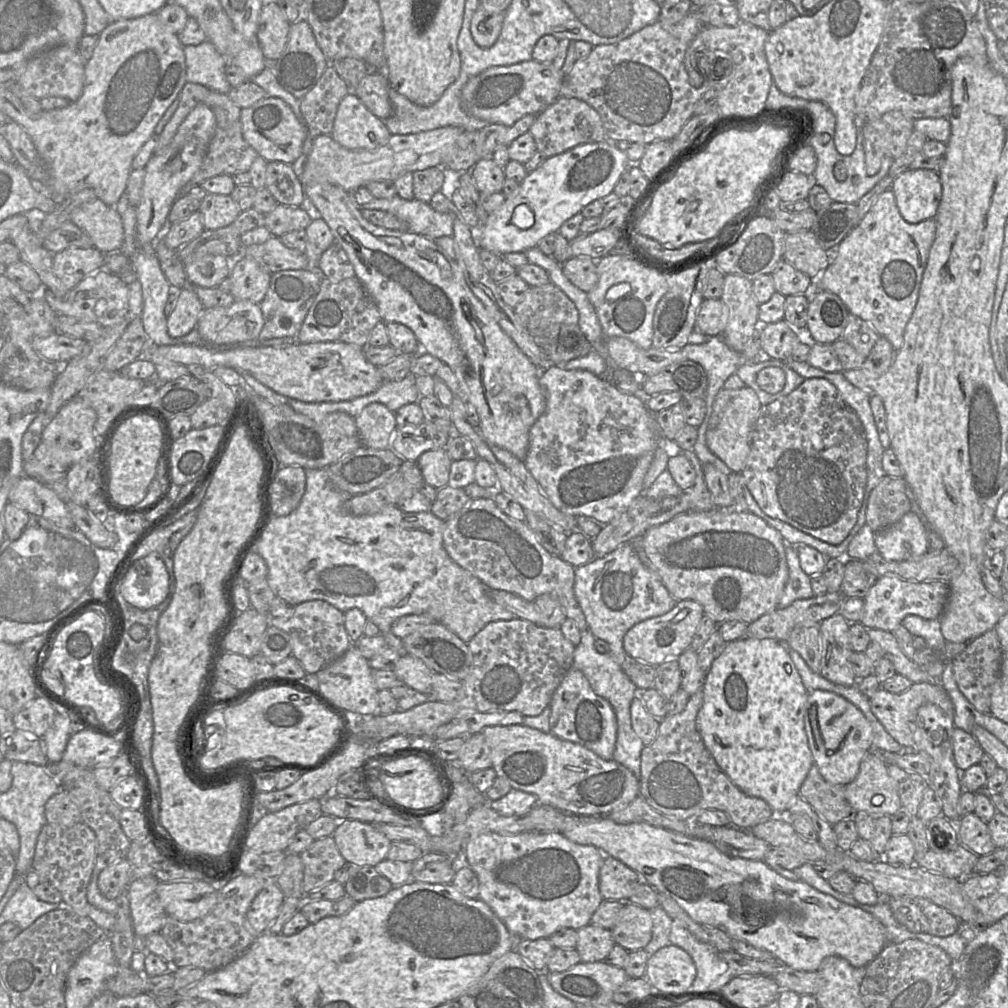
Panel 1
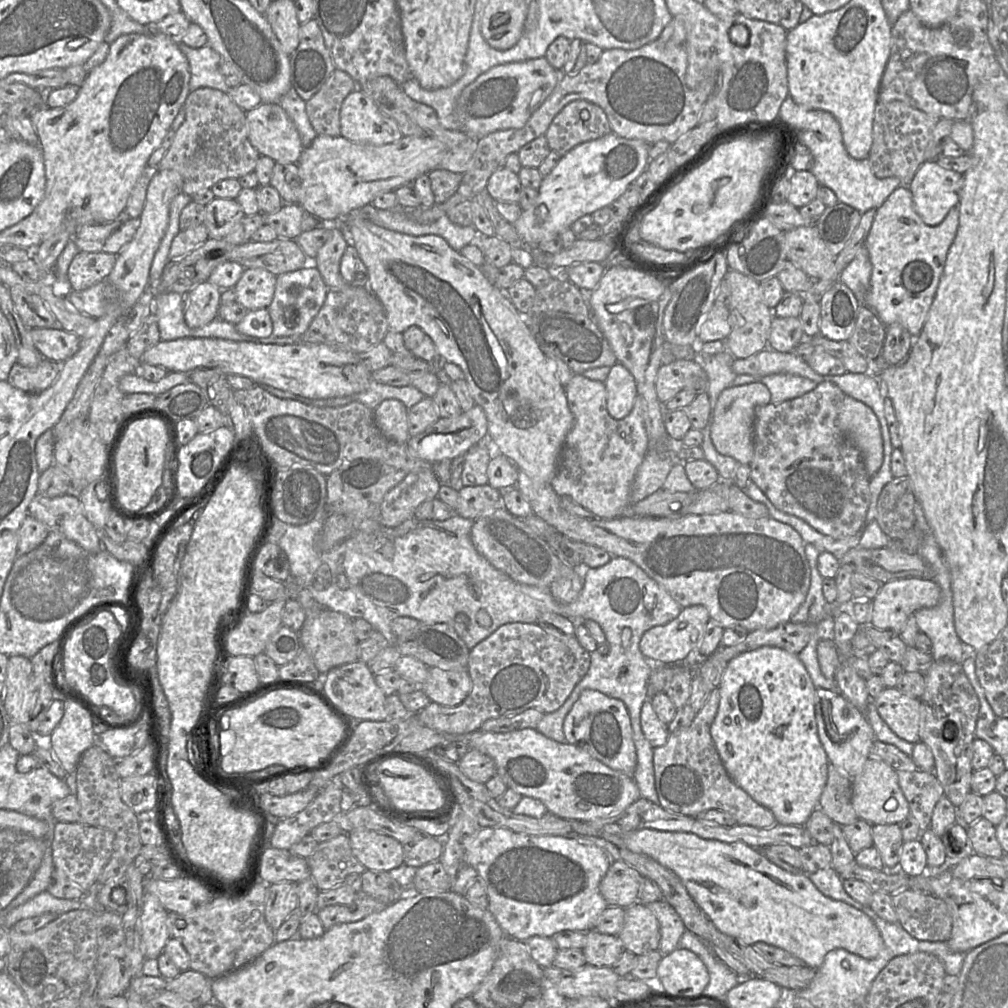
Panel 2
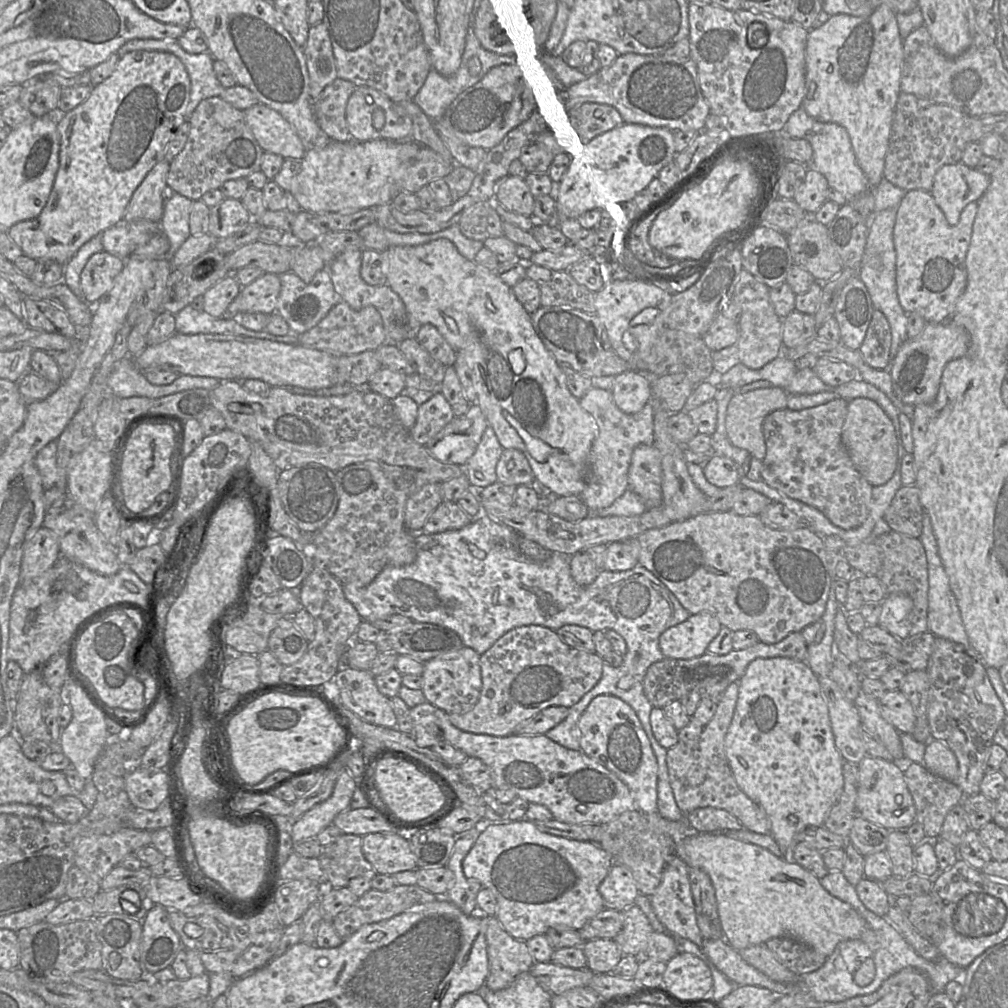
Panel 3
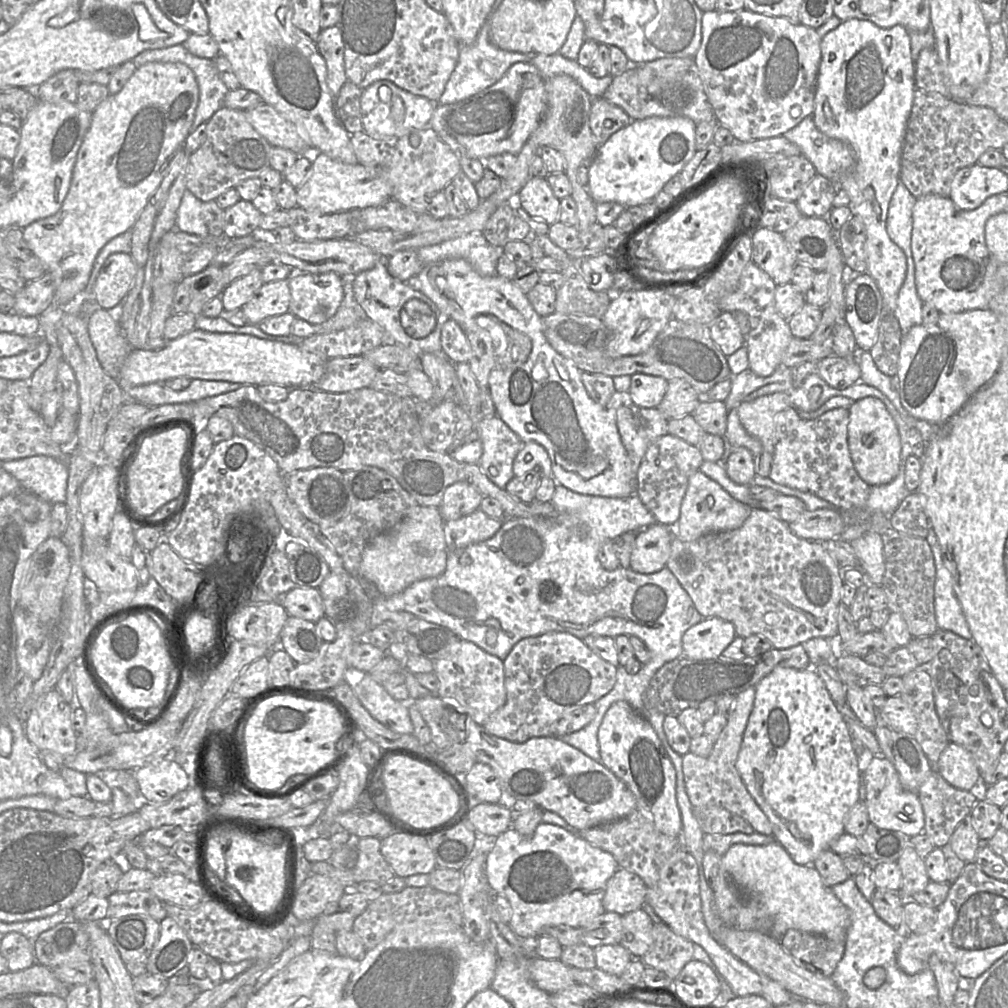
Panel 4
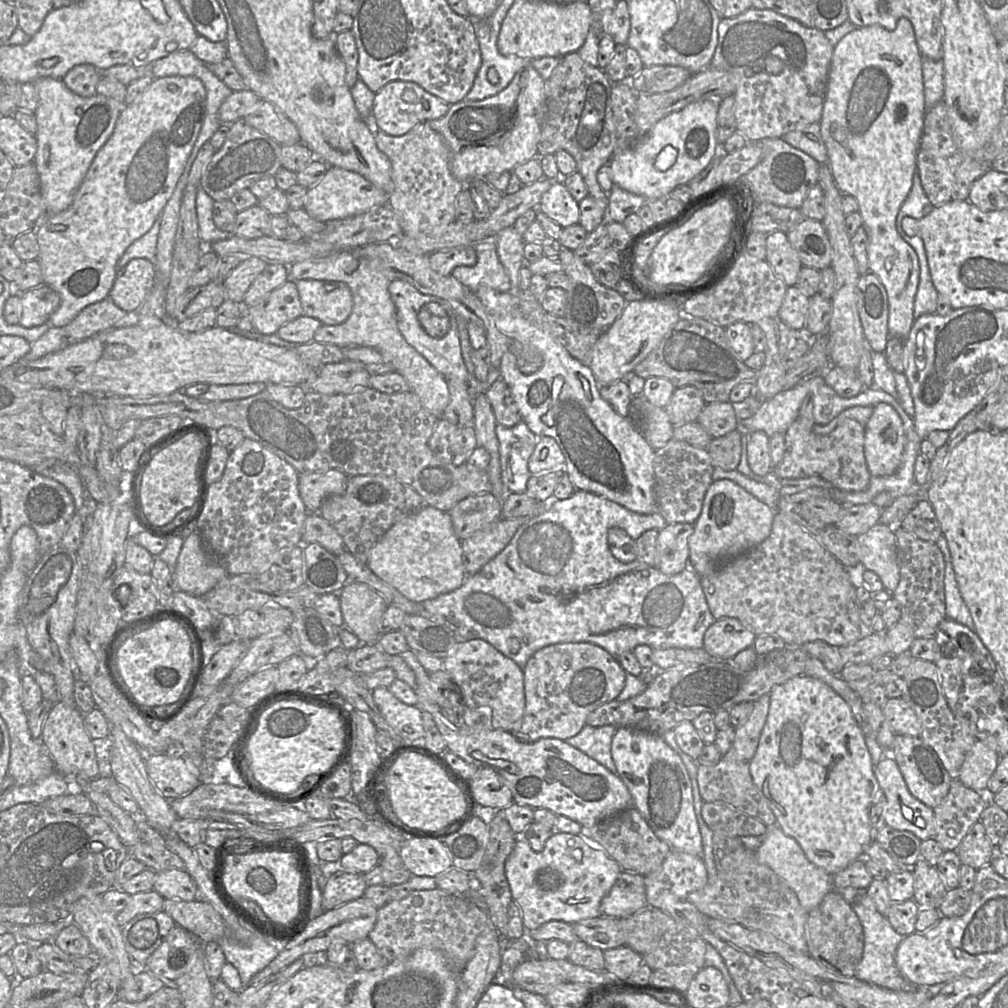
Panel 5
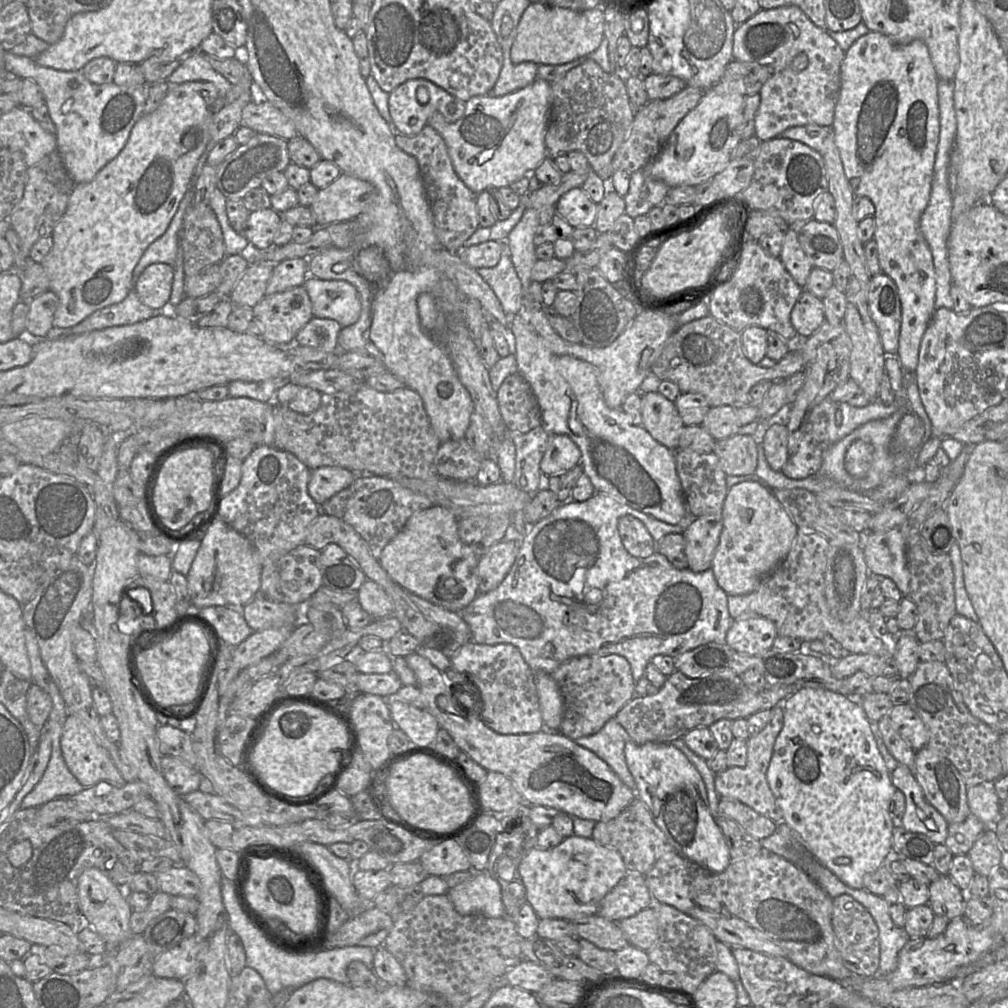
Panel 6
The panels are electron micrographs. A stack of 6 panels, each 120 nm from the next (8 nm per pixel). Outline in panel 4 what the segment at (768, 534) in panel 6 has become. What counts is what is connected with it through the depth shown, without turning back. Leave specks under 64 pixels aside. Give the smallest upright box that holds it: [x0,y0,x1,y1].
[675,471,751,542]

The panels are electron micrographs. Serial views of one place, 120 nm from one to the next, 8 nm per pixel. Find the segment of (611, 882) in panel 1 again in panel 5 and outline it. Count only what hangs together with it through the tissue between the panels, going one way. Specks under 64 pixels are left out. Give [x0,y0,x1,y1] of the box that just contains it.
[601,871,647,919]

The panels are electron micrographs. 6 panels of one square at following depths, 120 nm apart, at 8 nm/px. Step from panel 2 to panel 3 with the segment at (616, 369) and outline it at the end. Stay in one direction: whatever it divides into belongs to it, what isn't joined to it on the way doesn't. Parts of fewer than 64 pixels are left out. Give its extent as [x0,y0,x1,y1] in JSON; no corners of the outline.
[611,369,652,413]

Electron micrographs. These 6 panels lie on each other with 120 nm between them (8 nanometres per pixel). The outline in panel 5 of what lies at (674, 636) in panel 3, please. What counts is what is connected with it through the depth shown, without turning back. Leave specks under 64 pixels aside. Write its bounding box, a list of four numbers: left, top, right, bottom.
[703,618,757,659]

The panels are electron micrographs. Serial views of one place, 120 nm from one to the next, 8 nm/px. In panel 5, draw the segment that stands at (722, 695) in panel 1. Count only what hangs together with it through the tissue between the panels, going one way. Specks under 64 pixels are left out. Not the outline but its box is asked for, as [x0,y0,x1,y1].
[750,676,880,875]

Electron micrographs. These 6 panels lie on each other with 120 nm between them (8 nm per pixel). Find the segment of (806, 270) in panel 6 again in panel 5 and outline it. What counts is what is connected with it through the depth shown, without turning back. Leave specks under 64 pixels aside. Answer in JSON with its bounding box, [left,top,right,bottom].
[765,232,803,287]

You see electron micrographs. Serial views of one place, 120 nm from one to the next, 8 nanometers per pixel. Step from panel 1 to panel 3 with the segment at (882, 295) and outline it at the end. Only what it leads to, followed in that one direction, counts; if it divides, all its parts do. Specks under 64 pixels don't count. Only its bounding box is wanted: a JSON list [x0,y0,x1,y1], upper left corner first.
[893,191,977,323]

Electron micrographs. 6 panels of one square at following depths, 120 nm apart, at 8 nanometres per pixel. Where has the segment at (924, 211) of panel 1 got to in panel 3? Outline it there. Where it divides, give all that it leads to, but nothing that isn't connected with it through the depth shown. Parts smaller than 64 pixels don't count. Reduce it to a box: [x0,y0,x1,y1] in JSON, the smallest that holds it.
[930,163,990,225]

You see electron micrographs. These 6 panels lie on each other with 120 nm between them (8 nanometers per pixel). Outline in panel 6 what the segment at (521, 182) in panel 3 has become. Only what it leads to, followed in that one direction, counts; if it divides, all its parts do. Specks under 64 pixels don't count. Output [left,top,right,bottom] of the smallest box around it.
[555,188,597,228]

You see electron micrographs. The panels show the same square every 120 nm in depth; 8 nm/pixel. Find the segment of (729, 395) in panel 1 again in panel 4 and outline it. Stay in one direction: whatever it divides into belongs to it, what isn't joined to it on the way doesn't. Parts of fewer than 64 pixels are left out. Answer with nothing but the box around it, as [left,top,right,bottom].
[737,392,791,454]

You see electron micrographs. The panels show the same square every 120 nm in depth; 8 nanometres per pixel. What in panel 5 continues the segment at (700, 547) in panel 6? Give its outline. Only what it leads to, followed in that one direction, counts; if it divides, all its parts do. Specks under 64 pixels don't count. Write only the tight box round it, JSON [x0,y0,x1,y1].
[655,523,693,575]

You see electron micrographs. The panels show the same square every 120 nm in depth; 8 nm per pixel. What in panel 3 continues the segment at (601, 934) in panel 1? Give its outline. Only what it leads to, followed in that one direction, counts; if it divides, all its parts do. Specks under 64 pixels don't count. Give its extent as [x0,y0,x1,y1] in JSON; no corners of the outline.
[581,939,624,974]

